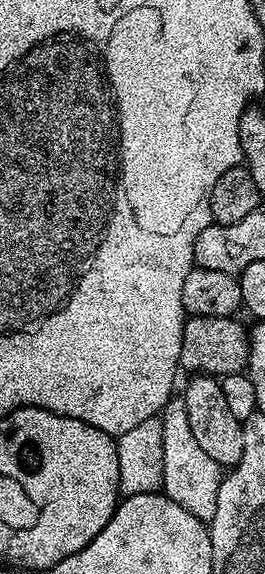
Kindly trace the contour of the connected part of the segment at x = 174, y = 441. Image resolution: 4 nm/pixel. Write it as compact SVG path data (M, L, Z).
M176 395L169 400L160 417L162 427L163 466L162 492L174 499L178 507L186 507L190 515L199 521L211 523L218 511L218 487L222 480L222 467L202 451L202 446L195 441L190 431L190 419L186 419L186 403L183 396Z

